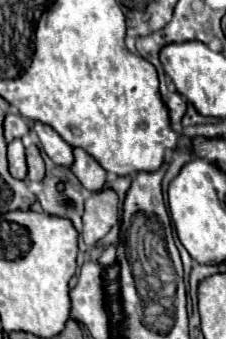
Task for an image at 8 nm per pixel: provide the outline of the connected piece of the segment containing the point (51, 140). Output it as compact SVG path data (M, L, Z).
M35 121L33 123L33 131L39 137L41 149L47 153L47 157L57 163L57 165L65 165L69 167L73 163L73 147L69 143L65 143L57 131L49 129L49 125Z

